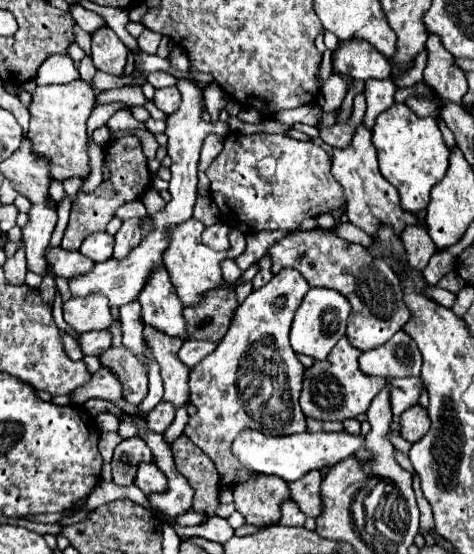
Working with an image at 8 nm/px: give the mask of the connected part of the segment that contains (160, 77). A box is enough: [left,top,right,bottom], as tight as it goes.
[147,71,177,89]

